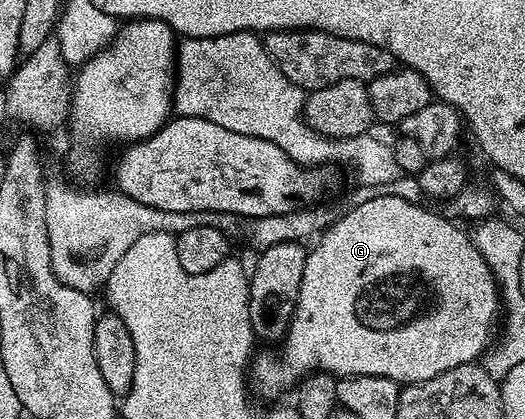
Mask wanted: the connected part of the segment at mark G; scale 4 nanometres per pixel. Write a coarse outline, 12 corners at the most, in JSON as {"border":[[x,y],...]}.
{"border":[[424,204],[308,250],[277,397],[309,373],[435,379],[490,348],[498,278]]}

